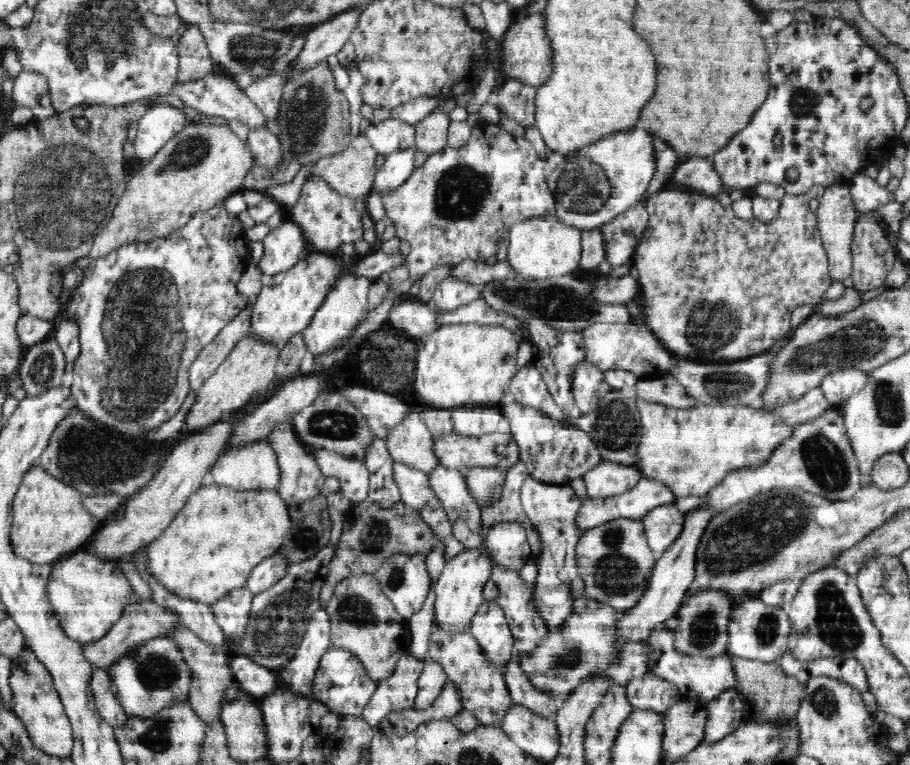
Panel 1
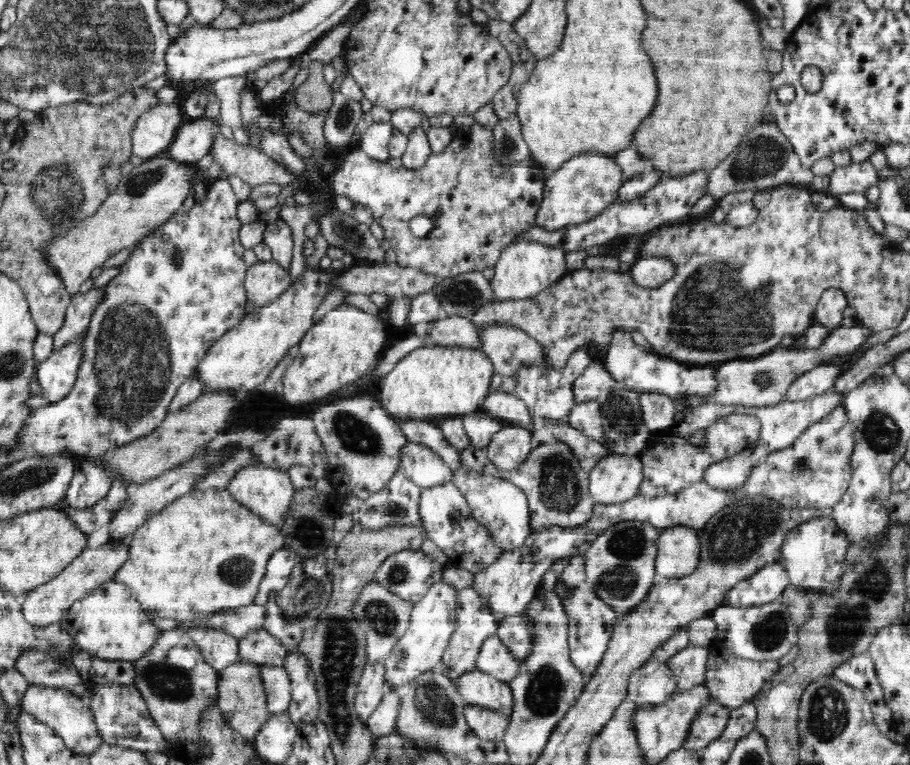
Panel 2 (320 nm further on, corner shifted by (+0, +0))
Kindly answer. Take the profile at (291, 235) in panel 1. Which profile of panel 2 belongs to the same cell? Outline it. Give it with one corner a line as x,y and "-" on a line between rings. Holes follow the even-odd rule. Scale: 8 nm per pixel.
274,259
268,262
256,262
248,268
245,274
244,288
248,302
255,308
270,304
282,292
290,287
289,270
284,270

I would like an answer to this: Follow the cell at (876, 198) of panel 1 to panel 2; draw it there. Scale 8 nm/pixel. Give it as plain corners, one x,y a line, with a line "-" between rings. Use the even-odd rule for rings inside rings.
867,159
860,163
850,163
848,166
836,167
830,177
828,193
833,196
847,192
864,192
868,187
878,184
877,170

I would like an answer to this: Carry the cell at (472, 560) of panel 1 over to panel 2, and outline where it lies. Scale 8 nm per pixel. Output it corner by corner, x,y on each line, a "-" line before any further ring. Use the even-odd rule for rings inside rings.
438,580
413,606
409,626
400,637
388,658
382,662
385,668
385,684
388,690
396,690
420,674
428,672
441,662
442,655
455,631
455,612
458,611
458,590

